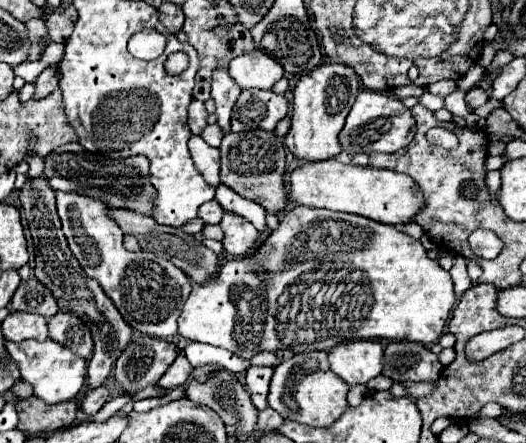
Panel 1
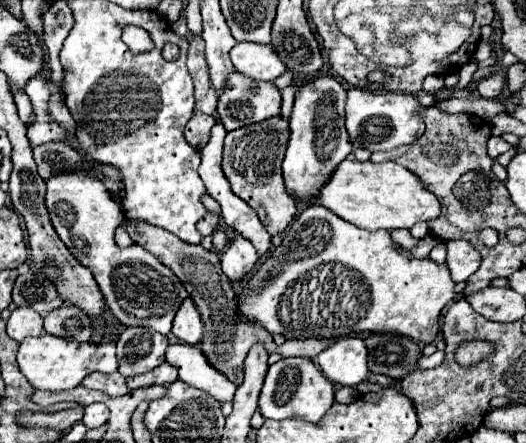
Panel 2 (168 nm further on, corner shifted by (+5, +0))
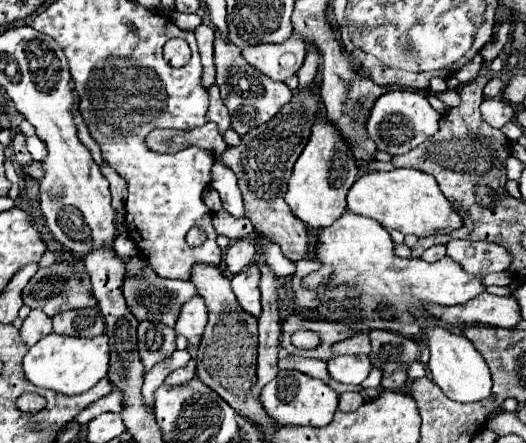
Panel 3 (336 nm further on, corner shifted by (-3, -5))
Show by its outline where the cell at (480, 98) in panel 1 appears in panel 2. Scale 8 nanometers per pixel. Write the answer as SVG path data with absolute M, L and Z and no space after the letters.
M494 73L494 75L490 75L478 83L478 93L484 99L496 99L502 93L502 87L504 87L504 75Z

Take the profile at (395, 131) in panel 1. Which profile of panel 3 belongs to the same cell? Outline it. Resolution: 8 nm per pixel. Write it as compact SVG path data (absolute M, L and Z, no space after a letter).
M390 90L376 100L372 114L368 118L366 130L370 138L376 142L378 150L384 150L396 156L396 154L410 152L426 138L430 138L434 132L438 132L438 120L440 120L440 114L428 104L426 96L416 94L412 90Z

